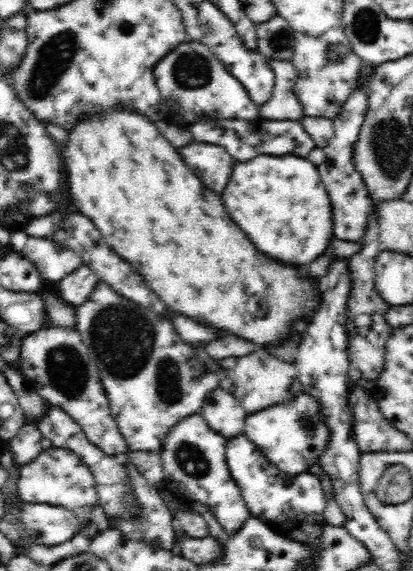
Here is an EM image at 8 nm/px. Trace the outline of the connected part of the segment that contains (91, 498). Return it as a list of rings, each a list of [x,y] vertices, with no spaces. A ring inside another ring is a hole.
[[[49,447],[42,450],[29,463],[21,466],[17,492],[19,499],[24,503],[47,503],[71,510],[76,515],[81,525],[81,532],[85,536],[97,536],[109,529],[109,517],[100,507],[94,476],[81,458],[69,449]]]

